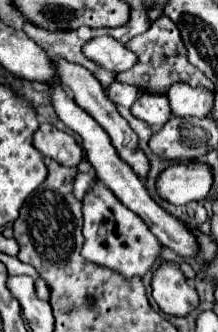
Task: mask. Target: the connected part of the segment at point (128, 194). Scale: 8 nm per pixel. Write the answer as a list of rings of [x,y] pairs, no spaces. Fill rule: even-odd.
[[[55,84],[55,86],[49,88],[49,90],[51,90],[51,100],[53,100],[53,106],[55,106],[55,112],[57,112],[59,120],[61,120],[67,128],[75,130],[75,132],[81,136],[83,148],[85,148],[85,152],[87,152],[87,160],[89,160],[91,166],[95,168],[97,178],[99,178],[125,206],[129,206],[137,216],[141,216],[141,218],[145,220],[145,224],[149,226],[149,230],[159,238],[159,242],[161,242],[163,246],[171,248],[171,250],[177,252],[179,256],[193,258],[193,256],[197,254],[197,244],[195,244],[195,240],[193,240],[193,234],[187,230],[187,226],[185,226],[179,218],[175,218],[175,216],[171,216],[169,212],[165,212],[165,210],[147,194],[147,190],[145,190],[145,186],[141,184],[141,180],[137,180],[137,176],[133,174],[133,170],[117,156],[117,150],[113,148],[113,144],[111,144],[109,136],[107,136],[107,132],[105,132],[85,110],[81,110],[81,108],[65,94],[65,90],[63,90],[59,84]]]

